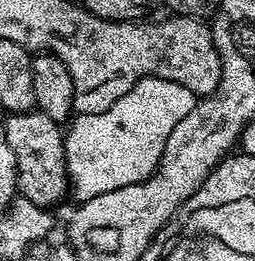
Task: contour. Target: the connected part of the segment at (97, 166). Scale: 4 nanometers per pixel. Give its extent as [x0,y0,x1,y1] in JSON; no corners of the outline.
[64,78,196,203]

